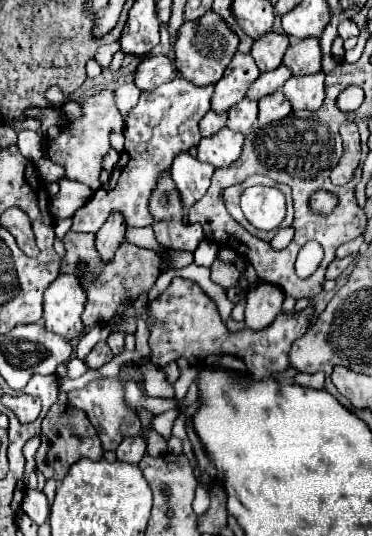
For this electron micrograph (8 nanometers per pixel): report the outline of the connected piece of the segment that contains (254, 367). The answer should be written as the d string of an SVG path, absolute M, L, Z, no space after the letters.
M173 278L173 282L169 284L169 288L153 302L149 302L149 314L155 318L155 326L151 326L151 362L157 366L167 366L169 362L175 362L179 358L185 358L191 366L195 368L225 368L225 370L235 370L253 378L269 378L271 374L283 372L289 366L289 348L293 344L293 340L301 338L307 328L309 328L309 320L311 320L311 306L305 308L303 312L297 314L279 314L275 318L275 322L259 332L251 332L251 330L241 330L237 334L229 334L225 324L221 322L221 316L217 312L215 302L203 294L203 290L185 278Z

